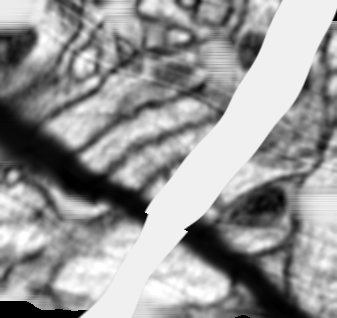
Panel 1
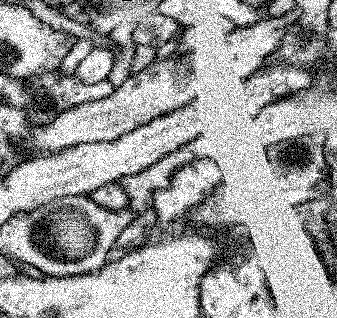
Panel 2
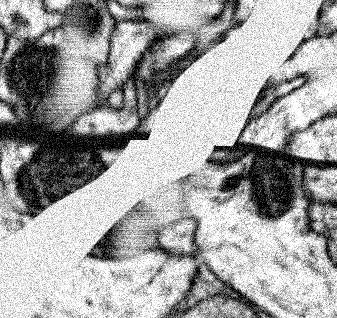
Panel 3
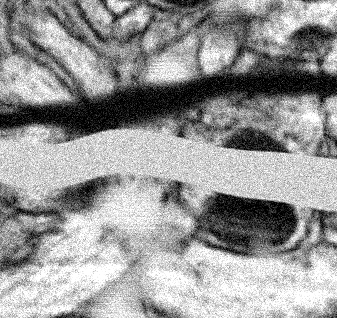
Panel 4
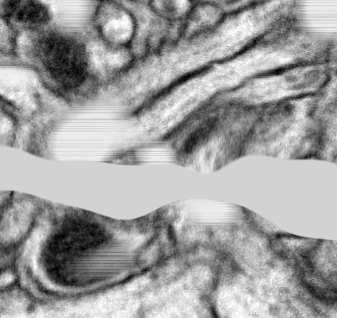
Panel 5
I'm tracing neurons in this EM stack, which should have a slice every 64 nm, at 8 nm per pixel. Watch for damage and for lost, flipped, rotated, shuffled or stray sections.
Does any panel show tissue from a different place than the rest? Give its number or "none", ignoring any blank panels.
none

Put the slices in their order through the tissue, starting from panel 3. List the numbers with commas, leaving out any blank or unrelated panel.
3, 4, 5, 2, 1

